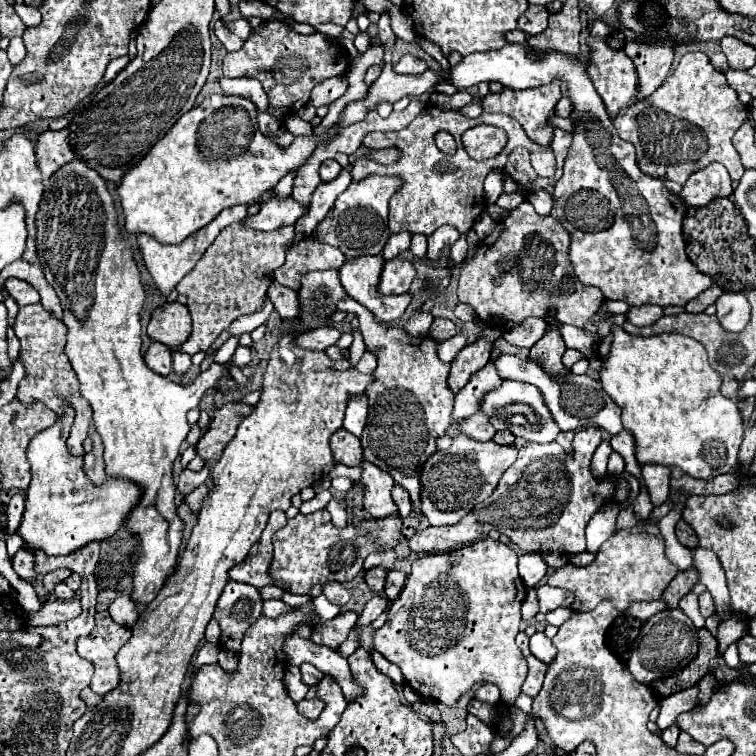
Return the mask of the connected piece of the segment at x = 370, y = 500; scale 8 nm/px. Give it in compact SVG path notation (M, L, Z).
M365 462L361 480L365 484L365 510L373 518L399 516L399 508L391 498L391 486L395 484L395 480L388 472L381 470L375 464Z

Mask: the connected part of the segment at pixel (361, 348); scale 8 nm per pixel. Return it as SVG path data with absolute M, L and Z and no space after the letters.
M355 315L351 321L353 342L349 347L349 360L351 361L351 368L354 368L365 352L365 343L359 331L358 317Z

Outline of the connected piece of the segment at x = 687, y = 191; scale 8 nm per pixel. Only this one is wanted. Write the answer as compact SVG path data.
M709 164L703 170L693 172L687 182L683 184L683 190L679 196L687 206L707 206L713 198L729 196L733 192L731 178L723 164Z

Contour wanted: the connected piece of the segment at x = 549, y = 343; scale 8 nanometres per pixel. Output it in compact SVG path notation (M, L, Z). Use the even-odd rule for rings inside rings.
M547 320L551 324L551 328L545 332L545 336L541 340L537 340L537 344L531 348L529 358L533 362L539 362L539 366L553 378L559 376L569 376L571 370L563 366L561 358L563 358L563 338L557 332L557 322L555 320Z

